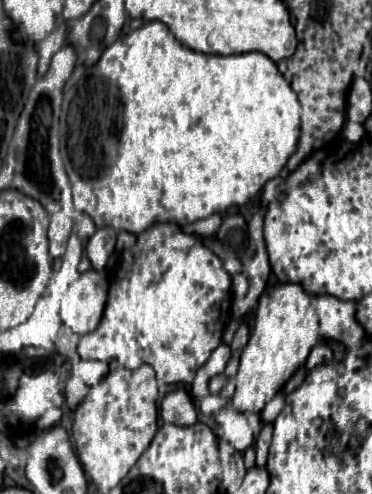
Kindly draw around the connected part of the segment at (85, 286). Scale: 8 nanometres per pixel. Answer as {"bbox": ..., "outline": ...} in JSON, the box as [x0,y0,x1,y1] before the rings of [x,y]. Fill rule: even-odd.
{"bbox":[62,270,106,334],"outline":[[[88,270],[80,274],[62,300],[62,322],[76,334],[96,330],[106,306],[106,288],[106,278],[100,272]]]}

